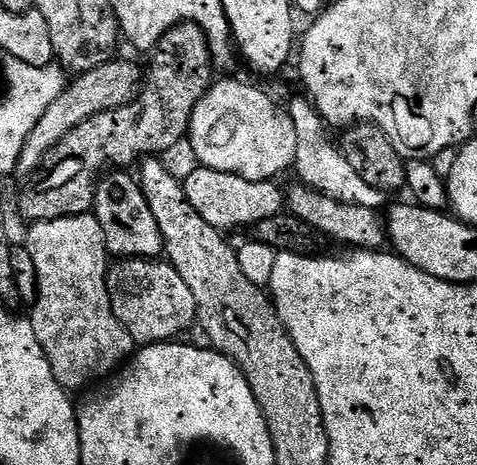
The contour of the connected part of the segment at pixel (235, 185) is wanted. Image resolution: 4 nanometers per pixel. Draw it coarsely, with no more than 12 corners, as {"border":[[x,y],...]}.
{"border":[[198,165],[187,200],[222,232],[282,213],[276,181]]}

